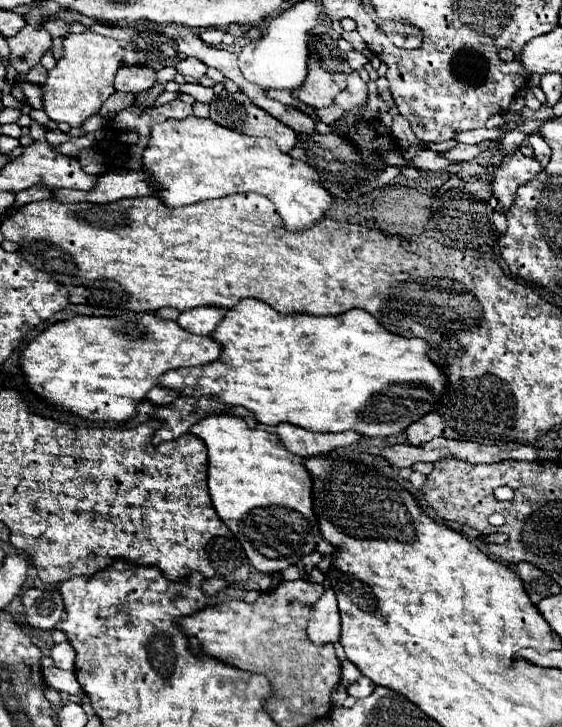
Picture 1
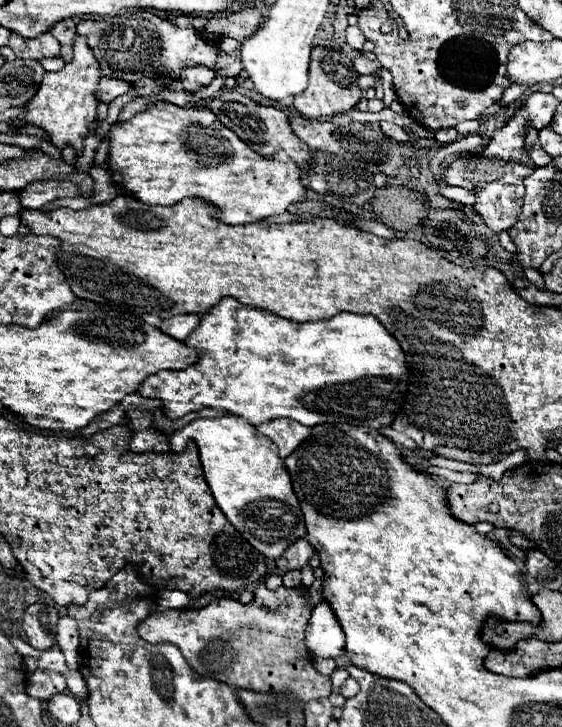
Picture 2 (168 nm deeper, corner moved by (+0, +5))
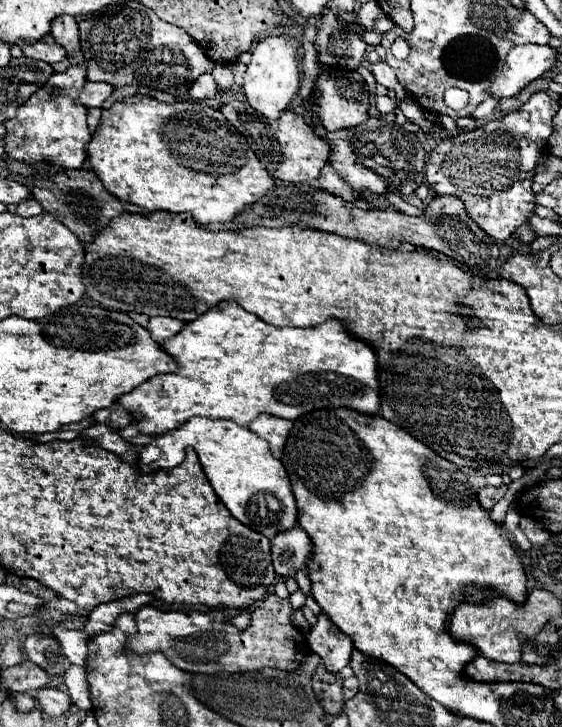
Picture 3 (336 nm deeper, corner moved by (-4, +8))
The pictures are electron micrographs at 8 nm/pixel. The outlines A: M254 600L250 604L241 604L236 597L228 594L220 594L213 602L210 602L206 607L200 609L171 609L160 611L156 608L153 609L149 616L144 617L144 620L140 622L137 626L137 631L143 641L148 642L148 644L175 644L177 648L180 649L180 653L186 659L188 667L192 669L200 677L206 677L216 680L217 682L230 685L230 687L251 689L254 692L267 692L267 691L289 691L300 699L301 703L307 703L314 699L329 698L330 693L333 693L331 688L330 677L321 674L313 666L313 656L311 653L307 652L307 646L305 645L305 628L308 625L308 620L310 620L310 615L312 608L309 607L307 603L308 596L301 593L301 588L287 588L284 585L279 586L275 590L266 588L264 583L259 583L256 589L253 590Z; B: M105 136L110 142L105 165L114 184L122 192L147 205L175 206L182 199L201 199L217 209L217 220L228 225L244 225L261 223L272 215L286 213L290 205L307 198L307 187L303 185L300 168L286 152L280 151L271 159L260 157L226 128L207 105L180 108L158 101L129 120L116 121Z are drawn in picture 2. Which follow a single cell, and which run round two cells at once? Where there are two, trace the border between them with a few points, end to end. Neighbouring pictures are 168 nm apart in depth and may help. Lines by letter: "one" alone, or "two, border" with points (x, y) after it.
A: one
B: one

